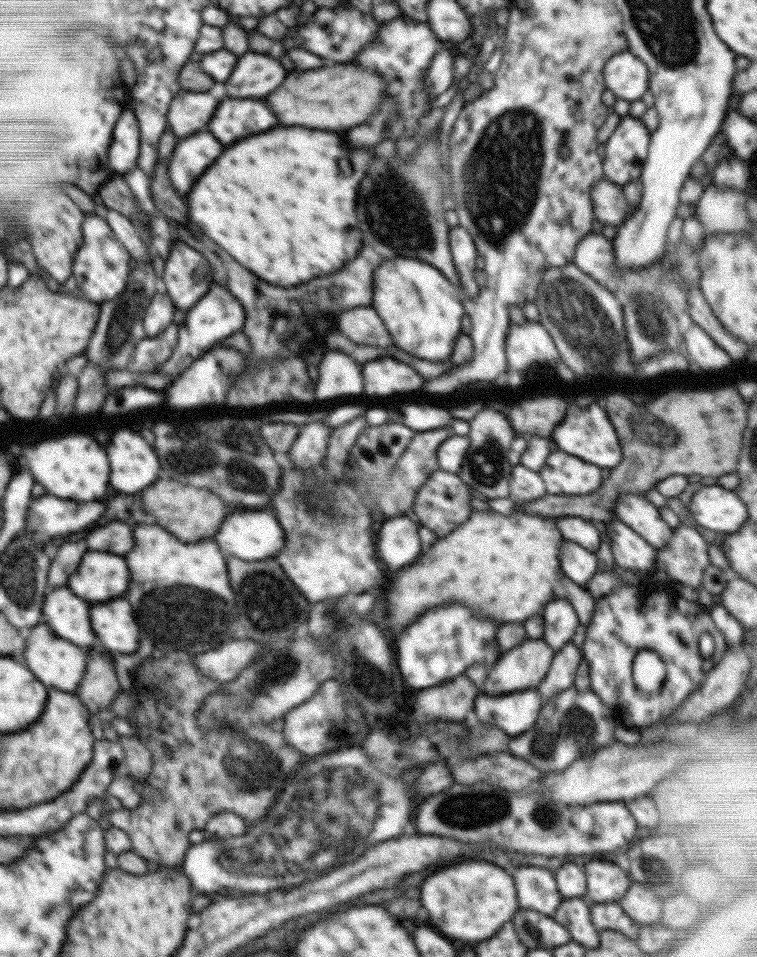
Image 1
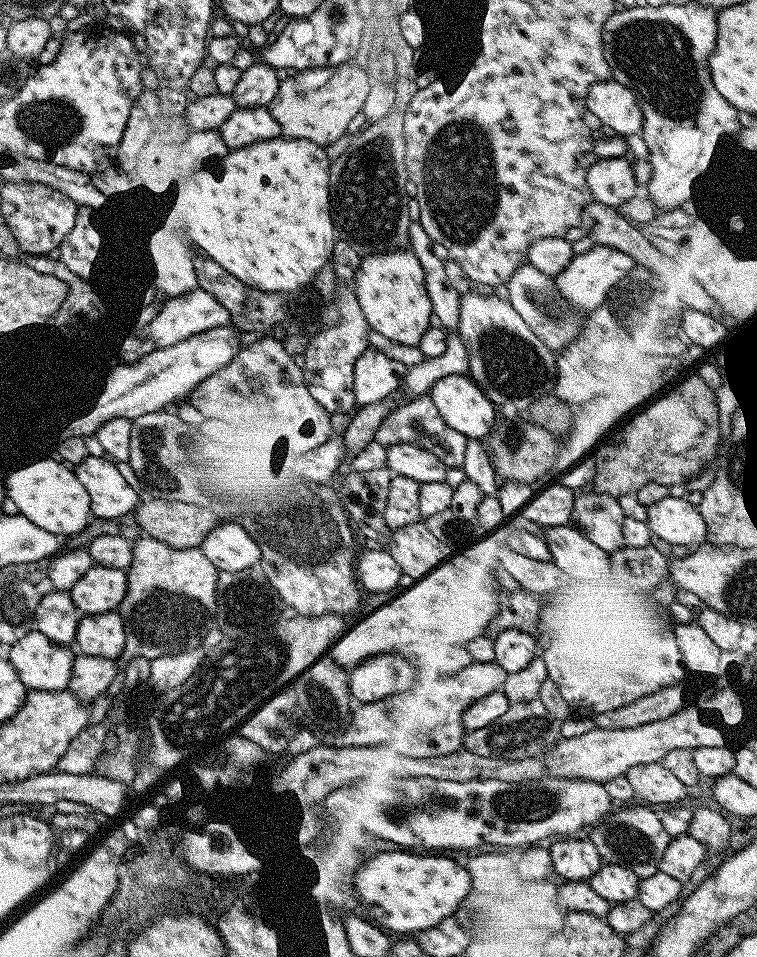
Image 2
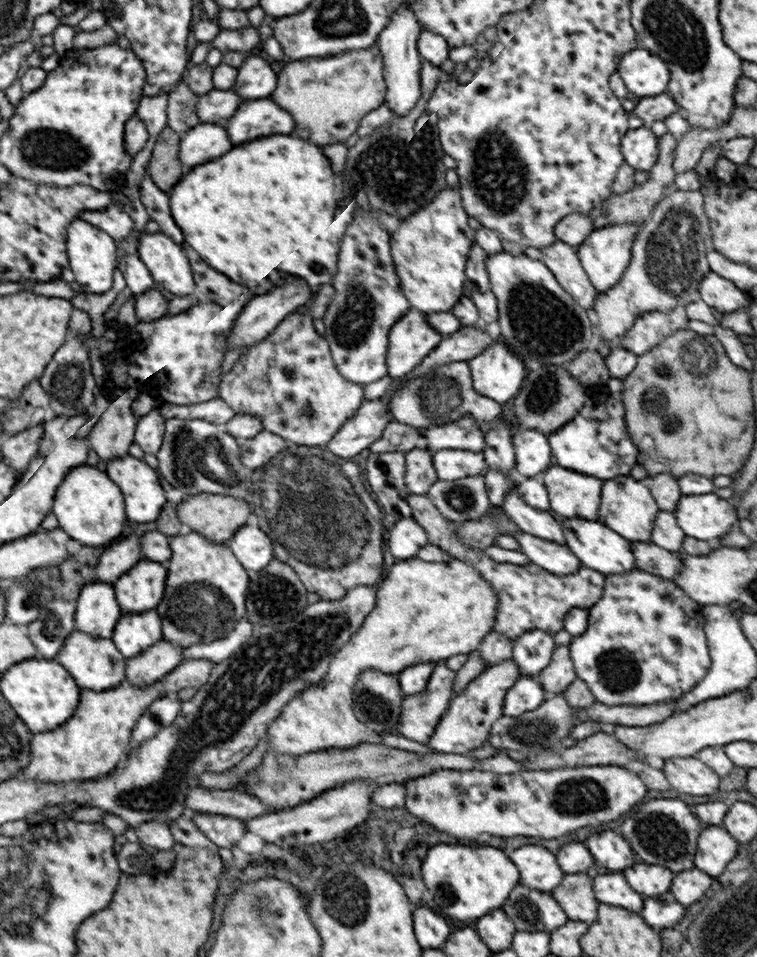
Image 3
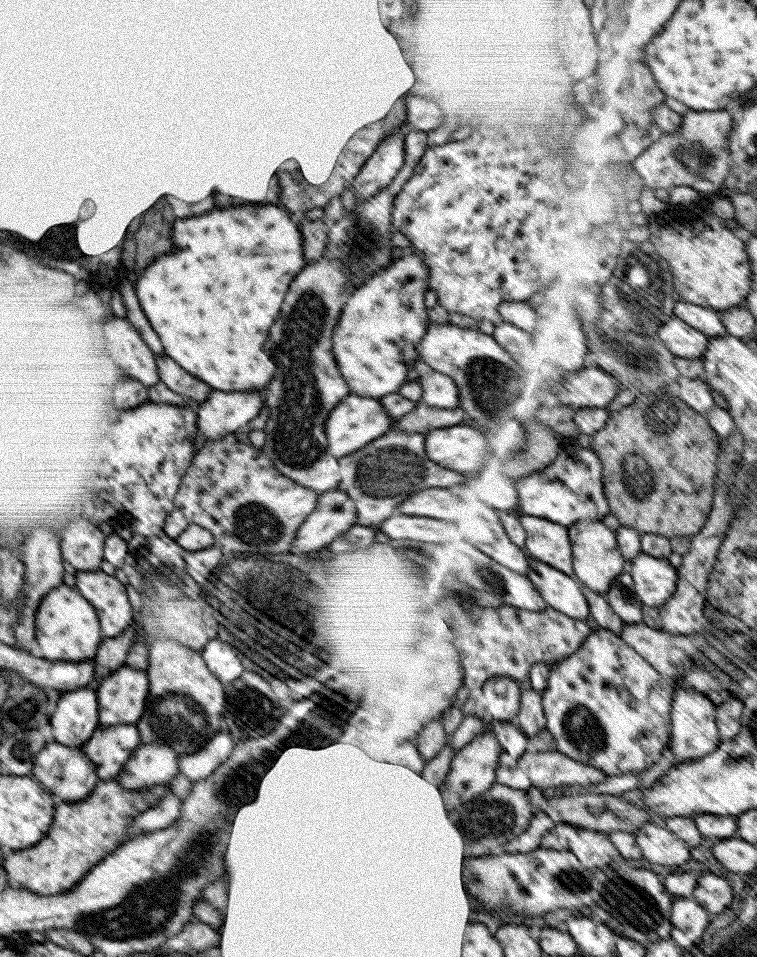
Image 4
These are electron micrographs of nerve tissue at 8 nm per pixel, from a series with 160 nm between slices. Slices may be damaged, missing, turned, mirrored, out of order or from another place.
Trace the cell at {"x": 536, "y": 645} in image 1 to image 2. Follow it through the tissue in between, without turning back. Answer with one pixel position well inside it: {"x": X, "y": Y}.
{"x": 435, "y": 732}

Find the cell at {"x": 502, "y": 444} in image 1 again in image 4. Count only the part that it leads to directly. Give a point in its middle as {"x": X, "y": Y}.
{"x": 416, "y": 563}

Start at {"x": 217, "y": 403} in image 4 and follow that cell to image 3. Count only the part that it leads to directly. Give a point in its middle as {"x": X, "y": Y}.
{"x": 260, "y": 318}

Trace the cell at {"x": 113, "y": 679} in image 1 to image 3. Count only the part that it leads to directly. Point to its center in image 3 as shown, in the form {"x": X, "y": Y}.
{"x": 155, "y": 664}

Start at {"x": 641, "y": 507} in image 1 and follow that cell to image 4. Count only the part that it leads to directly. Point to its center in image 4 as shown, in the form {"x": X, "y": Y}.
{"x": 597, "y": 556}

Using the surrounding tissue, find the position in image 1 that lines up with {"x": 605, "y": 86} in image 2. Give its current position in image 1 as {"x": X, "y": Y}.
{"x": 622, "y": 55}

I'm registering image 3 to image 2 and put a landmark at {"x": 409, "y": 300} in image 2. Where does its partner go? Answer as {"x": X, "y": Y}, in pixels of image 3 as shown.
{"x": 444, "y": 274}

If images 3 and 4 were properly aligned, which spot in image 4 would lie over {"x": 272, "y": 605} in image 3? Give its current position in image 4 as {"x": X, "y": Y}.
{"x": 252, "y": 721}

